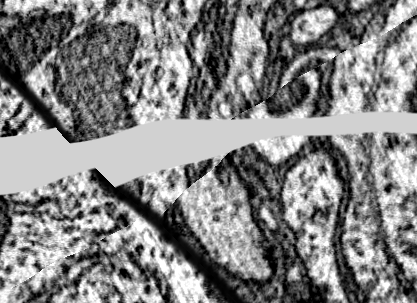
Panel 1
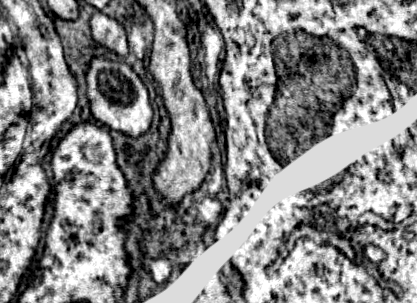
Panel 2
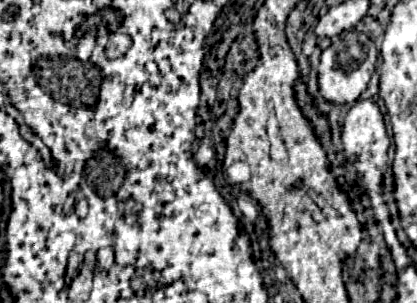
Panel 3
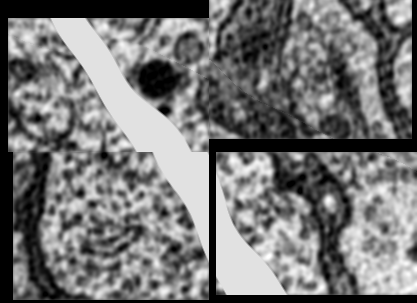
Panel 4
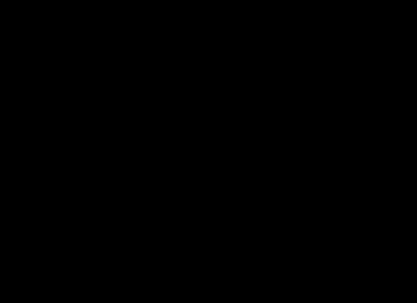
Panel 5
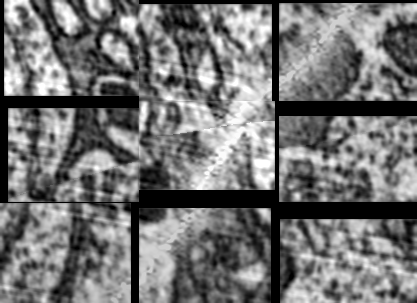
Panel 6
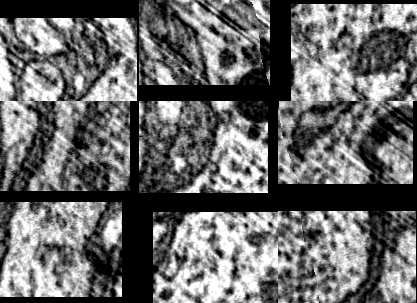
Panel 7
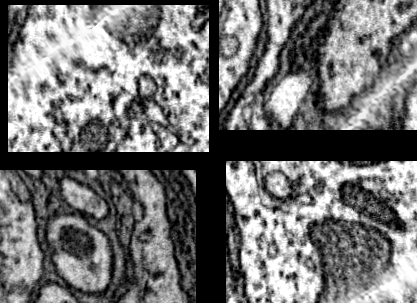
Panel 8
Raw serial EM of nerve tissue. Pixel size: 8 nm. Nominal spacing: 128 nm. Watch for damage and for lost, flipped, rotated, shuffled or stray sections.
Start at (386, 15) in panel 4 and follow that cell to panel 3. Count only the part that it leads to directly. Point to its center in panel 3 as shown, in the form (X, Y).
(345, 67)

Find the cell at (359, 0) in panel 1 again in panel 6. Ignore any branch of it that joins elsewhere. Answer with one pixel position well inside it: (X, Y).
(70, 23)

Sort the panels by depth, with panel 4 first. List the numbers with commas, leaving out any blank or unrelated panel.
4, 7, 3, 8, 1, 2, 6

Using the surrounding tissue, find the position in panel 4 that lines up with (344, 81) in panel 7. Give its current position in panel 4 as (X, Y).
(59, 99)

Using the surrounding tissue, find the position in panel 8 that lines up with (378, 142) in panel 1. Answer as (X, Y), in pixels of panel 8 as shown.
(7, 284)

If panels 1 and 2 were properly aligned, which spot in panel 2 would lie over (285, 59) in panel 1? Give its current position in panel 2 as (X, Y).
(123, 57)

